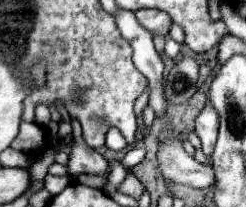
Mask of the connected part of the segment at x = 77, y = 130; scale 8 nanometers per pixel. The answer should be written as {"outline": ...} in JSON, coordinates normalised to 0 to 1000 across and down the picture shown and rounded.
{"outline":[[[317,575],[285,585],[293,604],[293,652],[301,652],[301,700],[276,778],[285,845],[325,845],[325,836],[374,836],[374,845],[439,845],[439,778],[390,729],[341,700],[333,671],[333,618]]]}

